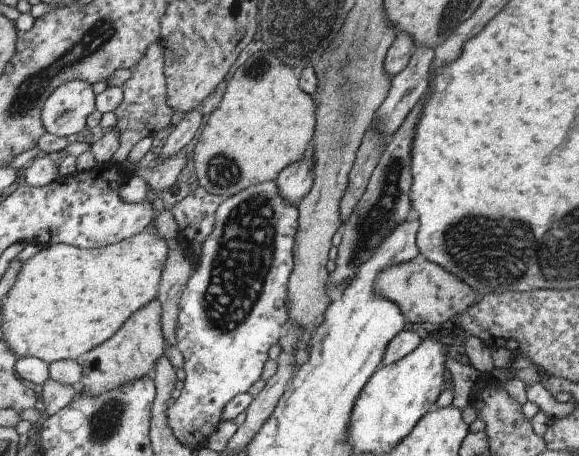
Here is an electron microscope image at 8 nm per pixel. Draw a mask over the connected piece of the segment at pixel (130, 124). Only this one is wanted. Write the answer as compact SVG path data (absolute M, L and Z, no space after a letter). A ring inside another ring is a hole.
M156 41L152 43L141 61L133 66L132 76L120 87L123 92L122 102L114 111L117 116L117 125L112 128L119 132L120 146L112 158L113 164L123 163L128 160L130 149L144 137L155 136L159 130L165 128L170 122L174 111L168 106L166 95L167 86L164 76L165 58L163 57L163 48Z

